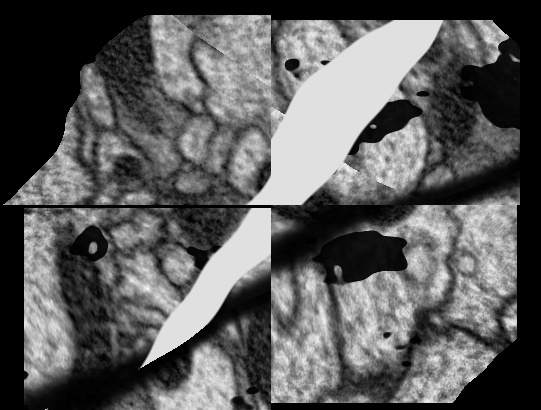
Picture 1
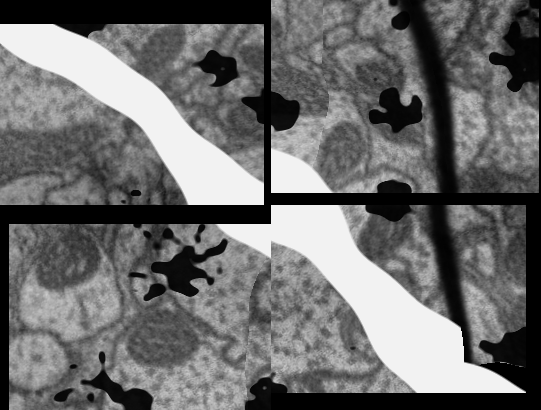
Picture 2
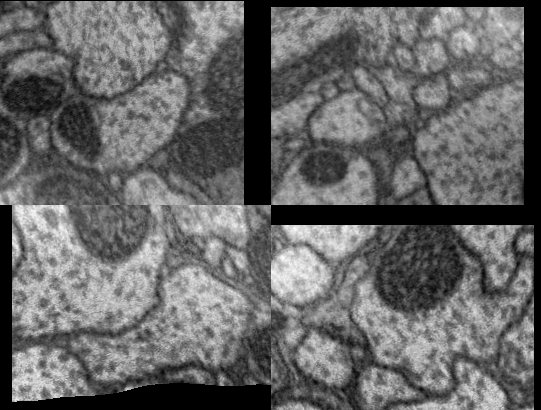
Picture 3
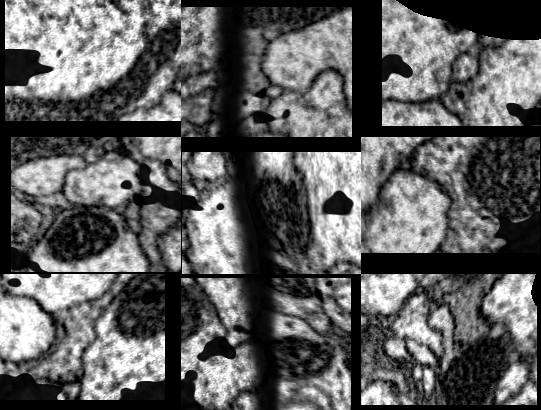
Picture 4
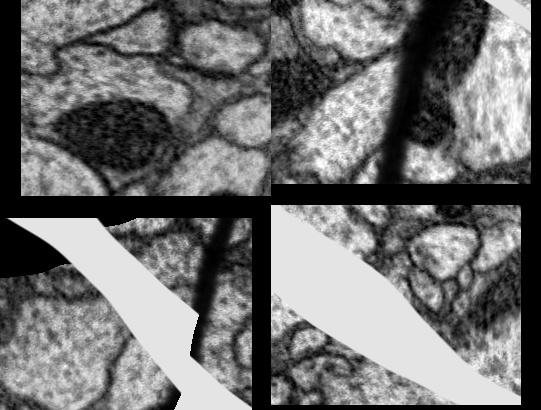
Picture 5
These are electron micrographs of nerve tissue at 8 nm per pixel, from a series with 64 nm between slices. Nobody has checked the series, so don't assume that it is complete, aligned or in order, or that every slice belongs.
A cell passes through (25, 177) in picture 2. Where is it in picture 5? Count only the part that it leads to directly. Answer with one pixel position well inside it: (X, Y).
(499, 239)

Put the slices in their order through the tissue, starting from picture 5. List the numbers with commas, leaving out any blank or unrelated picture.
5, 3, 1, 4, 2

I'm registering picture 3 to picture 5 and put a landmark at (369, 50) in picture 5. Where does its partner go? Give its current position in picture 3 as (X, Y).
(145, 177)

